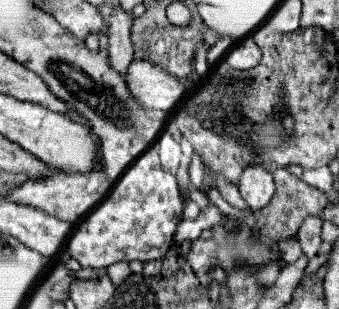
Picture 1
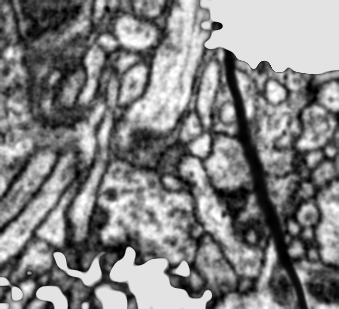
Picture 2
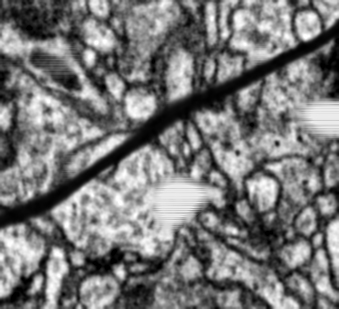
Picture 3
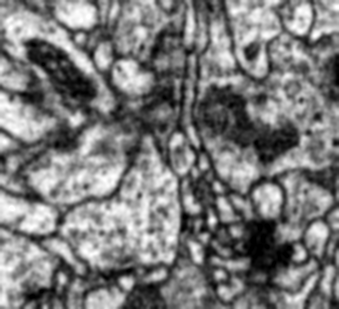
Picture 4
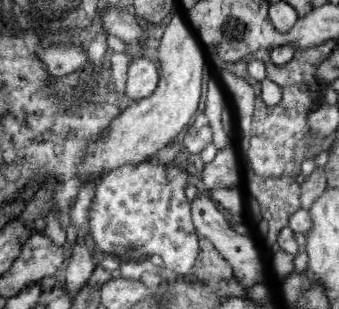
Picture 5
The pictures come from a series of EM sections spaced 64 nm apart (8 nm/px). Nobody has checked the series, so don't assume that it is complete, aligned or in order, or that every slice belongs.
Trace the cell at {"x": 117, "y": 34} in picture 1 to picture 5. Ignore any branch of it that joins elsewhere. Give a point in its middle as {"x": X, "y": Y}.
{"x": 120, "y": 62}

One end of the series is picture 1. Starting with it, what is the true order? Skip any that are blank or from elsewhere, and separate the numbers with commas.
1, 4, 3, 5, 2

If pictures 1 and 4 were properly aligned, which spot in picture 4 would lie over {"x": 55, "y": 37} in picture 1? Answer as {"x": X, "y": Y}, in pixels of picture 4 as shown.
{"x": 42, "y": 26}

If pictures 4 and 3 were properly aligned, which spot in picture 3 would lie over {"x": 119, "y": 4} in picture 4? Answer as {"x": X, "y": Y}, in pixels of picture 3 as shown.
{"x": 127, "y": 19}

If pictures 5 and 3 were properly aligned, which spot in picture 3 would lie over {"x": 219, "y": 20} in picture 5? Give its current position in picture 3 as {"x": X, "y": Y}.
{"x": 241, "y": 30}

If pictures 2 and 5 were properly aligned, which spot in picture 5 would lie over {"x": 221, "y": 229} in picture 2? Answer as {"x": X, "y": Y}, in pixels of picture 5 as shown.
{"x": 218, "y": 230}

